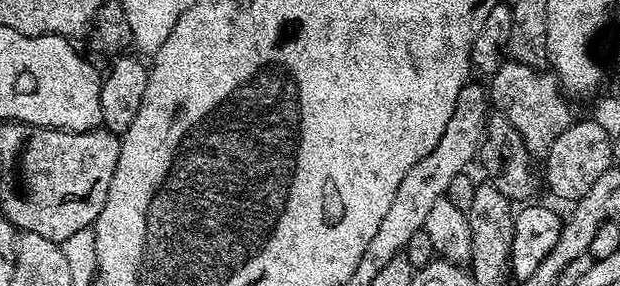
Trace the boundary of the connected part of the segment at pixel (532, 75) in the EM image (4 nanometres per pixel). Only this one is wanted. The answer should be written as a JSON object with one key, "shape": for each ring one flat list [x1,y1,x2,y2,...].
{"shape":[[504,60,499,70,490,74,489,101,498,112,504,113,517,127,521,139,525,141,525,147,532,155,546,154,547,149,570,127,573,120,571,105,566,101,564,90,561,88,554,72,539,73,534,65,523,65,519,61]]}

